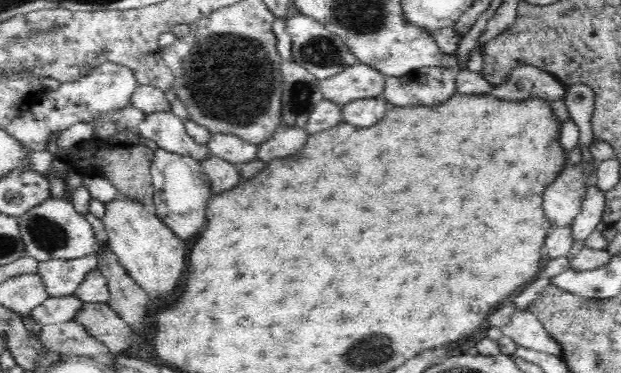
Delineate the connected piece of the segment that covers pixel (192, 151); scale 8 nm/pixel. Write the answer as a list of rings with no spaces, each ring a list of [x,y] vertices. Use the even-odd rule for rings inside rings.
[[[170,112],[146,114],[144,122],[136,128],[142,136],[150,138],[160,148],[204,162],[212,151],[207,144],[197,144],[185,129],[184,121]]]

